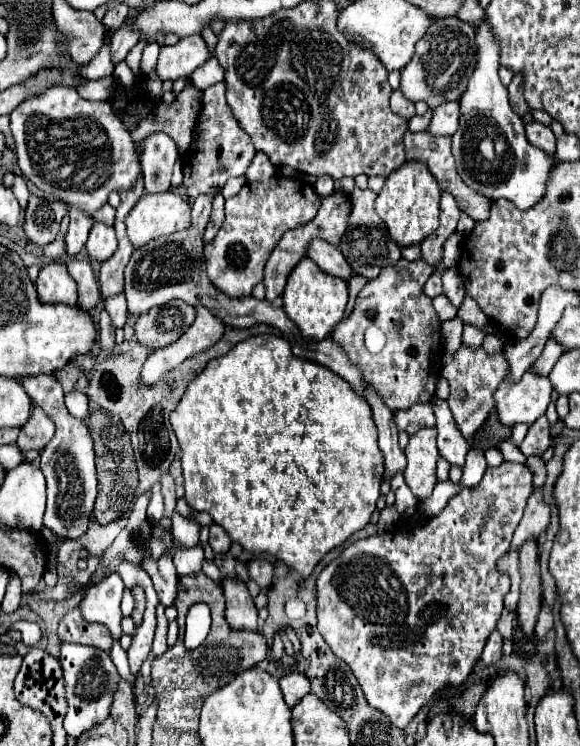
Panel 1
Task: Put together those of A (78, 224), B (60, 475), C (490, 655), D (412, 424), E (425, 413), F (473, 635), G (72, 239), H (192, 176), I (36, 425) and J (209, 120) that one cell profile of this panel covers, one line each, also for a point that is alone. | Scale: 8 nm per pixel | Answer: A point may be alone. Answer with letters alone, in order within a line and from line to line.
A G
B
C
D E
F
H J
I

